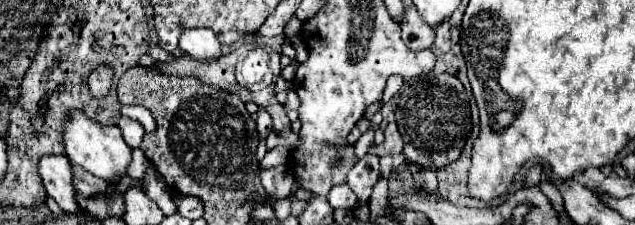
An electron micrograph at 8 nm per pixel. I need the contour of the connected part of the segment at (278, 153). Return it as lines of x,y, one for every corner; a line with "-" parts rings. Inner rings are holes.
273,148
265,154
265,158
261,160
261,168
273,168
273,166
279,166
279,164
285,164
285,148

